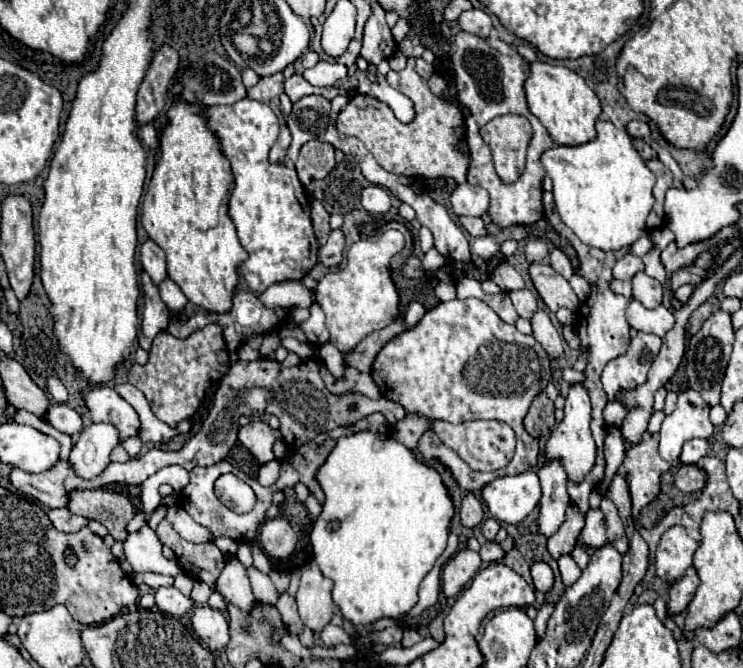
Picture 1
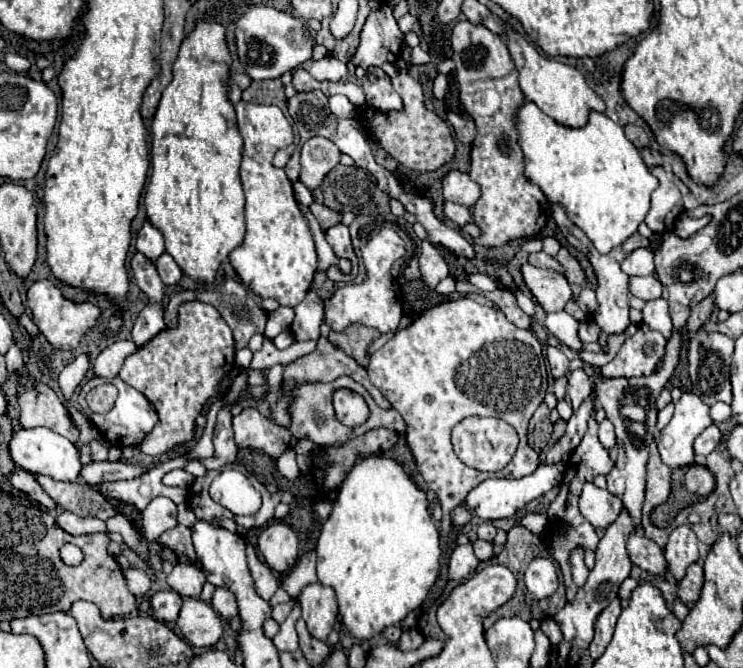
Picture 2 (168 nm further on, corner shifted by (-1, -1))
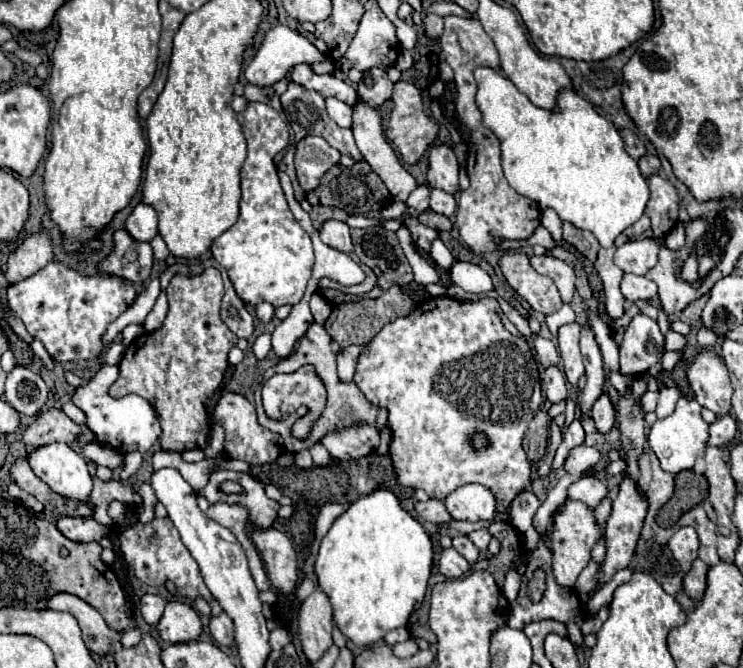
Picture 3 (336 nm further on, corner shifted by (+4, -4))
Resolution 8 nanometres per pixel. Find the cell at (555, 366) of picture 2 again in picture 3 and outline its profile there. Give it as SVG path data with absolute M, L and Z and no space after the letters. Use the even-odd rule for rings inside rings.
M550 366L546 368L542 374L540 374L540 380L542 380L542 390L546 394L546 398L556 404L556 402L562 402L566 400L566 378L562 374L560 368L556 366Z

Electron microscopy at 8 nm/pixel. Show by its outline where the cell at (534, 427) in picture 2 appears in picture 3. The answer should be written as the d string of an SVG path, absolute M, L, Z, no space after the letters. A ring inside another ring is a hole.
M540 410L528 426L528 432L524 436L524 450L532 462L540 462L546 454L546 446L548 446L548 412Z

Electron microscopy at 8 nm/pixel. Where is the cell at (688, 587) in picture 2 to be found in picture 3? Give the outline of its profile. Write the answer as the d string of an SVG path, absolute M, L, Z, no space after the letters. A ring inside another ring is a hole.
M696 558L690 572L684 576L684 594L688 594L696 604L702 600L702 594L706 590L706 574L708 574L708 566Z

